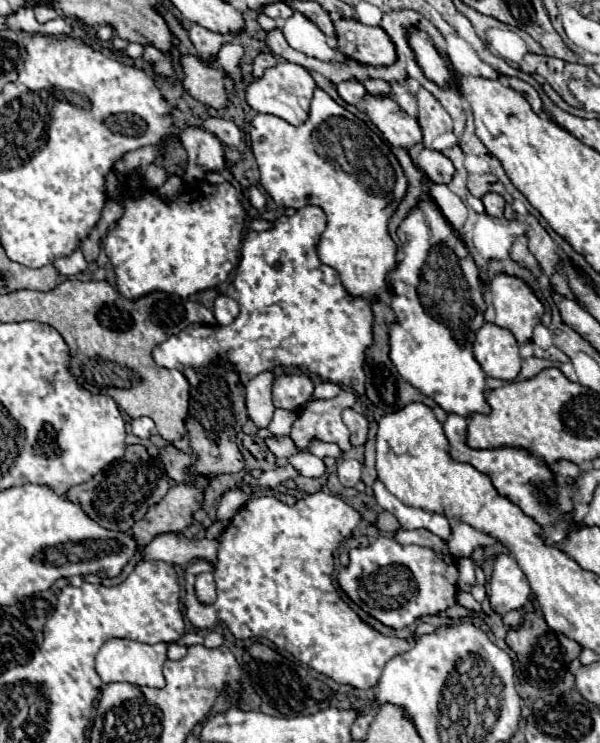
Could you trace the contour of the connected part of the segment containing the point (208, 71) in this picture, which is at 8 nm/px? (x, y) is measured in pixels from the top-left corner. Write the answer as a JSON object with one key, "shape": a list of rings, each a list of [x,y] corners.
{"shape":[[[181,55],[181,65],[185,69],[183,87],[191,97],[203,101],[213,109],[227,105],[227,93],[223,85],[225,73],[221,67],[209,67],[193,55]]]}

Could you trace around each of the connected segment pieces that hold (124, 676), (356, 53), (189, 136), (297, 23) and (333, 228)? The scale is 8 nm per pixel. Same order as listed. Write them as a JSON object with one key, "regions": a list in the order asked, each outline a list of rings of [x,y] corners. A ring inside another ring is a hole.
{"regions":[[[[109,639],[97,653],[95,659],[95,671],[99,673],[103,683],[115,683],[115,681],[127,681],[137,687],[165,687],[165,679],[161,673],[161,667],[167,659],[167,643],[155,643],[145,645],[129,639]]],[[[339,19],[335,29],[339,39],[337,49],[349,59],[373,67],[395,63],[395,45],[381,27],[369,27],[355,19]]],[[[185,127],[179,135],[179,143],[189,155],[189,169],[183,177],[183,181],[199,181],[209,171],[223,171],[225,159],[223,159],[223,143],[219,139],[201,129],[201,127]]],[[[295,11],[289,19],[285,19],[285,25],[281,27],[281,31],[293,49],[297,49],[309,57],[315,57],[321,61],[343,59],[343,55],[339,51],[335,51],[327,45],[327,37],[323,35],[323,31],[299,11]]],[[[315,89],[311,99],[309,119],[293,127],[285,119],[259,113],[251,121],[251,149],[261,171],[261,185],[273,197],[279,207],[301,209],[305,205],[319,205],[327,213],[327,229],[317,243],[317,255],[321,263],[339,271],[343,287],[351,297],[377,299],[387,291],[387,273],[397,267],[397,245],[389,235],[389,219],[397,211],[407,193],[407,177],[395,159],[397,171],[391,165],[389,145],[375,135],[365,121],[337,105],[323,89]]]]}

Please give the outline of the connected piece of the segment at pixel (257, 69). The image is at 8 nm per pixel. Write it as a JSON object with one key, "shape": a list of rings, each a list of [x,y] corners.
{"shape":[[[259,53],[259,55],[255,57],[255,61],[253,61],[253,77],[255,77],[255,79],[263,77],[265,69],[275,67],[275,65],[277,65],[277,59],[275,59],[271,53]]]}

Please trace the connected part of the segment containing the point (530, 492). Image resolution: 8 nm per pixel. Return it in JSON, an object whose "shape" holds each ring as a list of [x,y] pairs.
{"shape":[[[449,415],[447,421],[443,423],[445,435],[451,443],[451,455],[457,461],[465,461],[471,463],[475,469],[479,469],[481,473],[489,475],[493,479],[493,485],[497,487],[497,491],[501,495],[505,495],[509,501],[517,503],[529,517],[533,517],[537,523],[557,523],[559,517],[563,517],[563,509],[557,505],[557,497],[561,493],[561,497],[565,497],[567,489],[561,487],[555,479],[553,473],[547,469],[545,461],[529,455],[523,449],[515,449],[515,447],[500,447],[496,449],[471,449],[467,445],[467,419],[461,415]]]}

